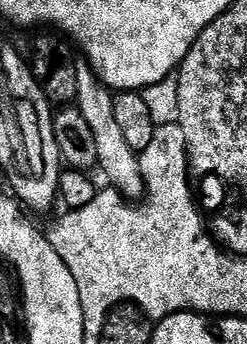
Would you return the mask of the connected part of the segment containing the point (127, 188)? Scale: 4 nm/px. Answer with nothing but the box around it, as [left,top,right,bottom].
[75,65,145,201]

